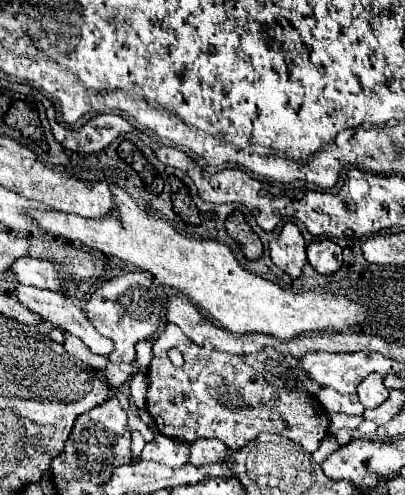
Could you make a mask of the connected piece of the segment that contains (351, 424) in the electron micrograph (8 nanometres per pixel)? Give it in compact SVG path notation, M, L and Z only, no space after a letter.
M330 413L329 432L335 435L341 429L356 429L363 421L363 416L348 416L340 413Z

